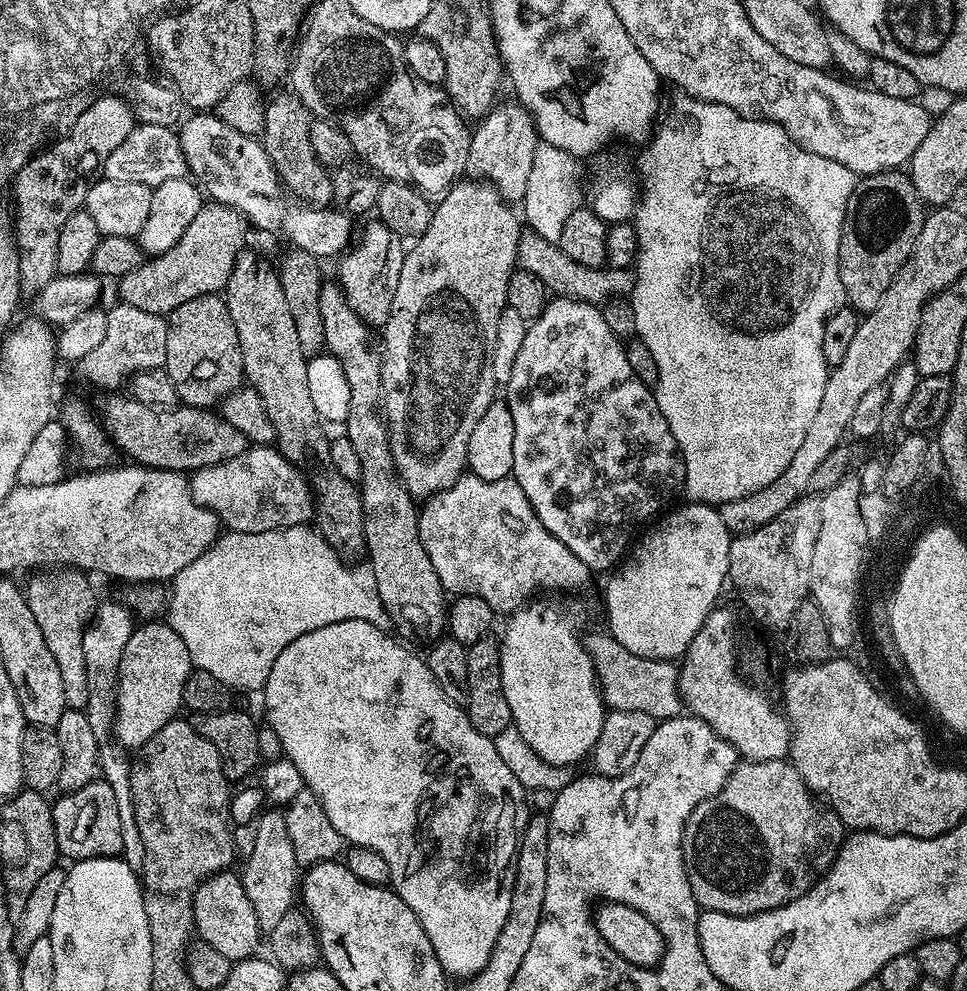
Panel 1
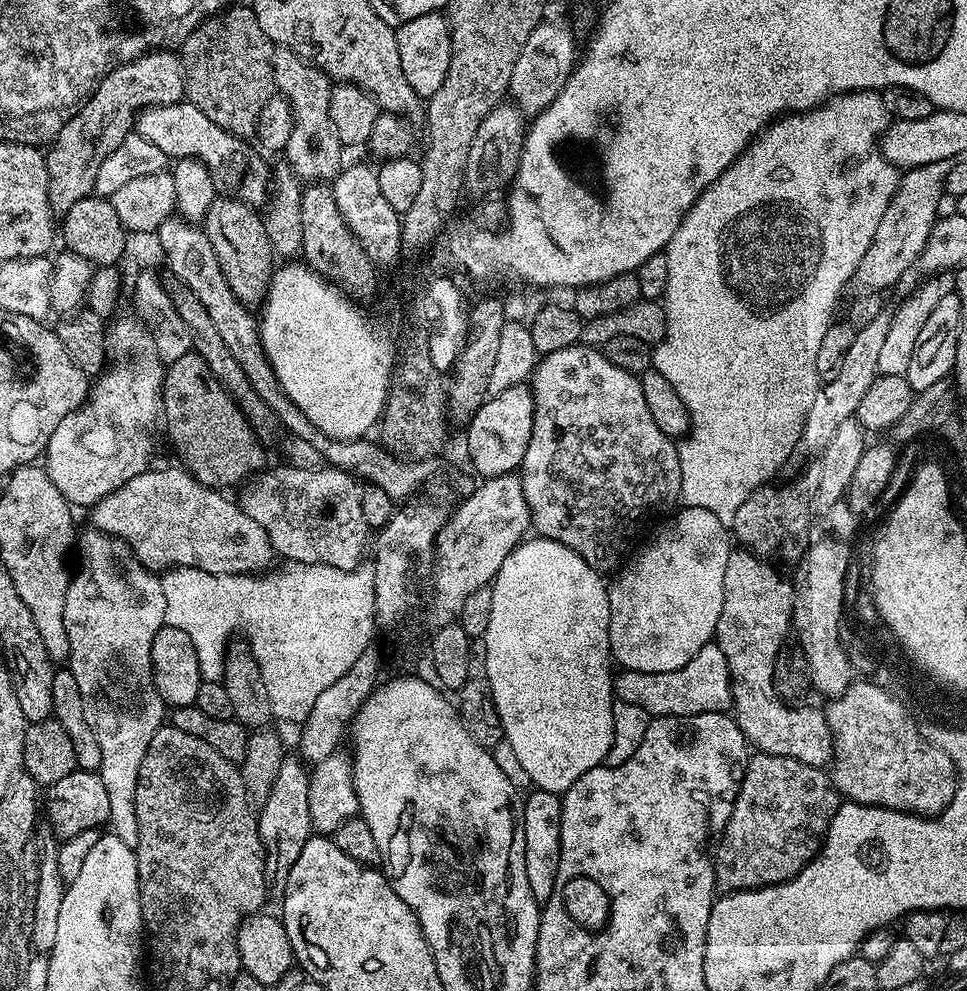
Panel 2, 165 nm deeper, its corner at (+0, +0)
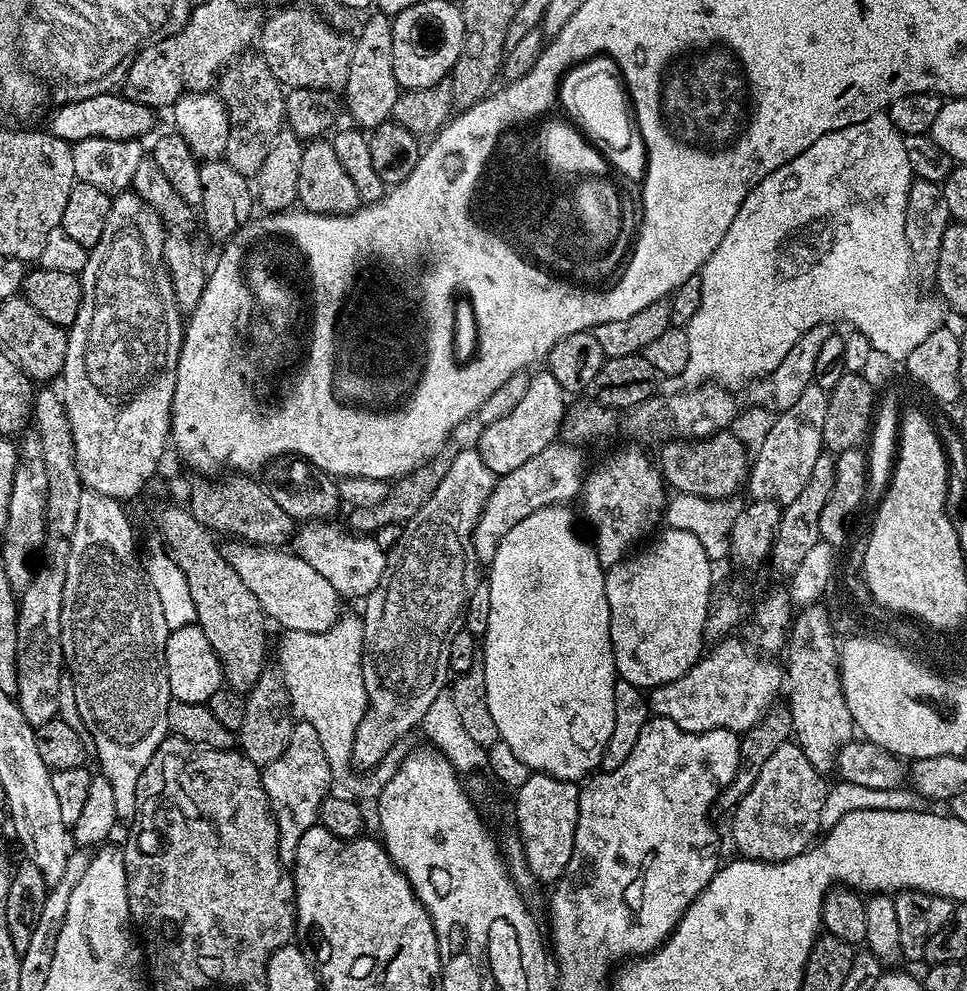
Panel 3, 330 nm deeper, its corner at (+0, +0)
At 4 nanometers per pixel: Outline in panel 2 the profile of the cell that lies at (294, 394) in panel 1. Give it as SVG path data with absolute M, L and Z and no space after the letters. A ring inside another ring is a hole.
M220 194L205 214L202 227L210 238L210 246L214 246L214 254L218 254L218 266L222 266L226 282L230 282L230 290L246 305L263 305L274 271L274 253L263 215L251 204Z

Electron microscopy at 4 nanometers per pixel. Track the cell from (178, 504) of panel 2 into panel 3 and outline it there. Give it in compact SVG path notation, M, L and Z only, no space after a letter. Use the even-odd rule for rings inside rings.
M240 538L233 541L229 548L223 549L224 556L230 562L230 566L238 570L238 578L246 582L250 594L258 598L269 621L277 620L282 626L281 629L289 632L329 632L333 628L342 615L342 597L334 590L334 586L330 586L330 582L326 582L326 578L322 578L322 574L318 574L318 570L314 570L314 566L310 566L310 562L306 562L301 556L296 555L295 551L284 546L250 544Z

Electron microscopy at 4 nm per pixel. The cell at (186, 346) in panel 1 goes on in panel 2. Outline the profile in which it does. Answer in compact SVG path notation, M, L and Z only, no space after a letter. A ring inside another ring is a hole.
M195 350L167 365L162 393L162 416L163 419L168 419L168 432L176 439L176 452L181 460L179 463L207 488L229 490L228 488L234 487L235 484L243 485L265 467L265 445L256 439L250 422L244 416L244 411L236 405L234 397L224 389L210 370L210 366Z

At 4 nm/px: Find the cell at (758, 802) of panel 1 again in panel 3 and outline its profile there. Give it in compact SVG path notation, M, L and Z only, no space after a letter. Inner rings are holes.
M789 742L778 746L770 759L762 765L762 771L746 798L738 802L731 813L732 840L745 860L761 860L767 864L780 864L807 852L821 835L820 819L826 806L829 781L814 766L799 744Z

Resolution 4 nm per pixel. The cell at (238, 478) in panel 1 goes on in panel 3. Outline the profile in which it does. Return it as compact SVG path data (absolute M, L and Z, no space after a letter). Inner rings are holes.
M317 518L311 522L304 522L295 529L294 551L301 556L341 597L357 596L363 598L376 589L378 582L382 582L388 557L386 552L379 548L378 542L371 535L361 535L349 531L347 527L328 524L327 519Z

